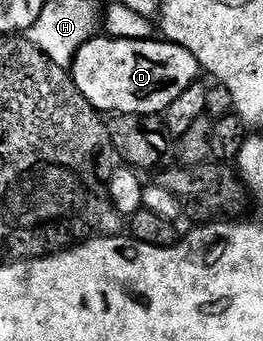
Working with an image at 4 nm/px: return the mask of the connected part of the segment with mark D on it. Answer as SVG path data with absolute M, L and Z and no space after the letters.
M94 36L76 52L69 76L81 96L97 112L162 115L194 82L200 81L199 62L184 46L166 40L125 40Z

